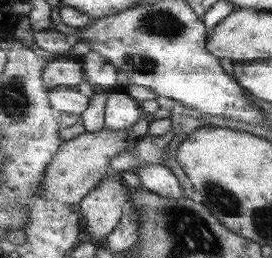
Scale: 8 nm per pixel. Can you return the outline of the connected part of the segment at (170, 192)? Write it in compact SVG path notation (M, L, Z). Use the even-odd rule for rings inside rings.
M144 163L133 171L145 189L171 199L185 197L185 189L169 166L161 163Z

